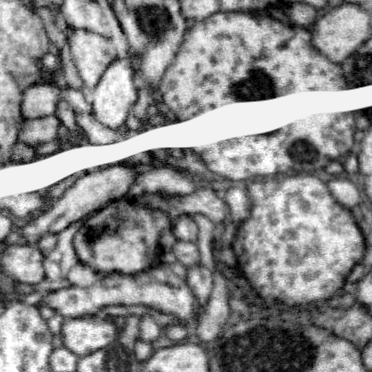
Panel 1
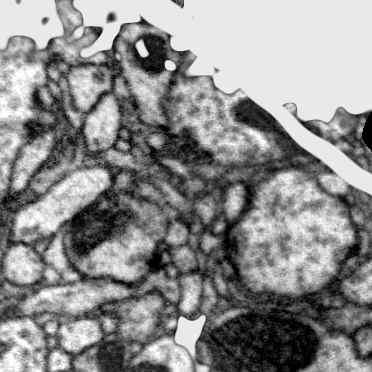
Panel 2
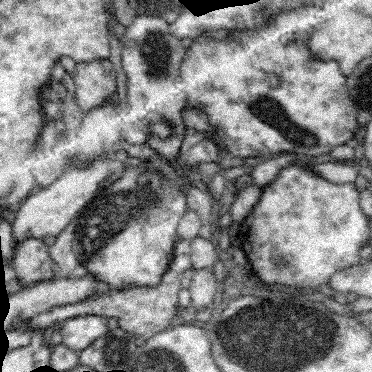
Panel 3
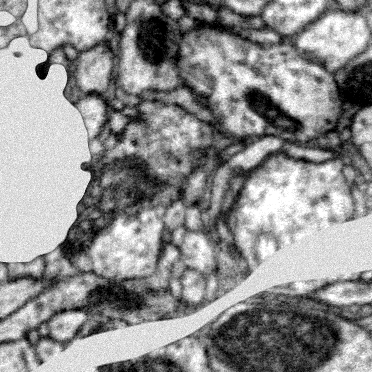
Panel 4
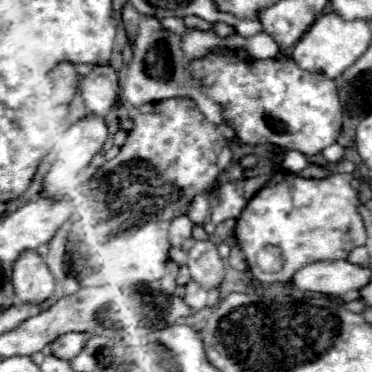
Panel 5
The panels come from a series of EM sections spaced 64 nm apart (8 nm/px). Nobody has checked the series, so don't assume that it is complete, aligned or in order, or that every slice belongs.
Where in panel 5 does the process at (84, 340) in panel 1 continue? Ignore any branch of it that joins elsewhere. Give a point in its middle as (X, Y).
(67, 347)

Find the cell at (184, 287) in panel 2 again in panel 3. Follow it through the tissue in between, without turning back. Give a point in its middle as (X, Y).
(205, 287)

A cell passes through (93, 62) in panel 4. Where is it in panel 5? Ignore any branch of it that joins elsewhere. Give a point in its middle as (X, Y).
(100, 89)

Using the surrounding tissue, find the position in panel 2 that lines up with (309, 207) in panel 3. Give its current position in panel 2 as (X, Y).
(298, 216)

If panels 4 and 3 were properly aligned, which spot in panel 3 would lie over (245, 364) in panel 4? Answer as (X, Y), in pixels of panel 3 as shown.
(250, 359)

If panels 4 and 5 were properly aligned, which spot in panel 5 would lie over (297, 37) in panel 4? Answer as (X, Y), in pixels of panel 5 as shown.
(299, 41)

